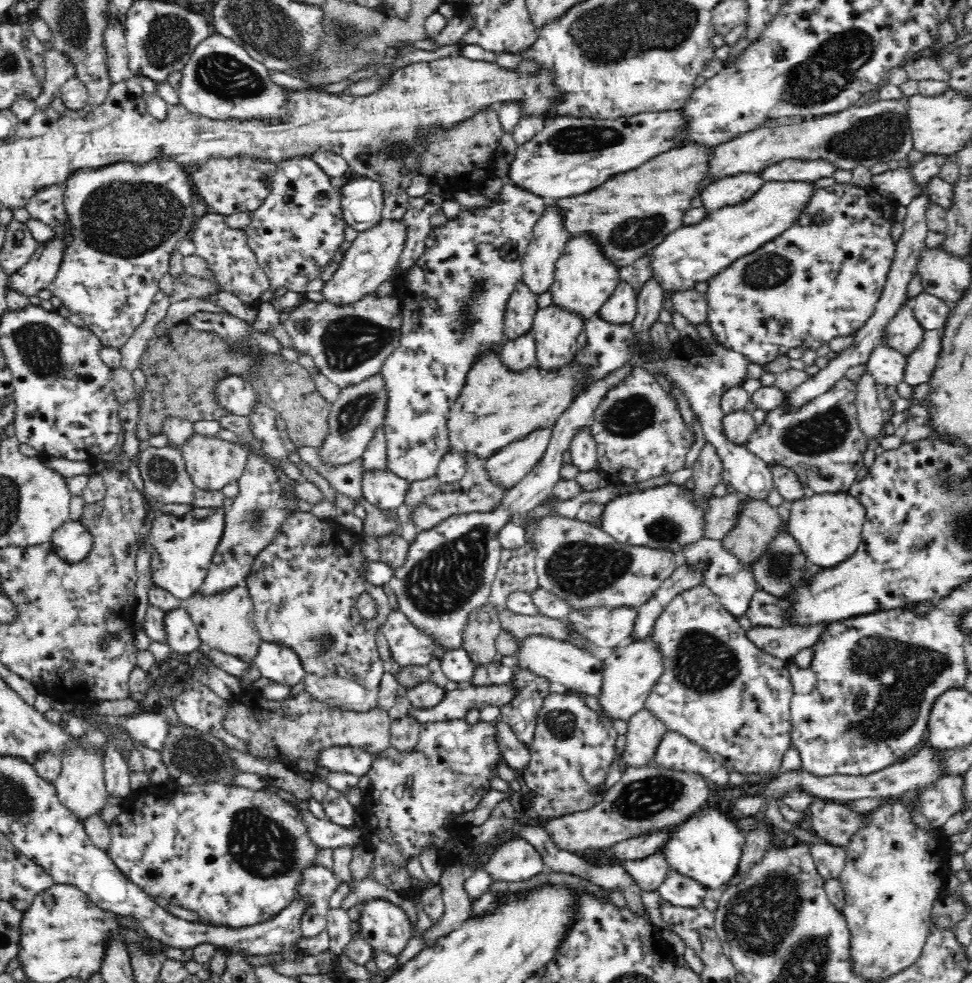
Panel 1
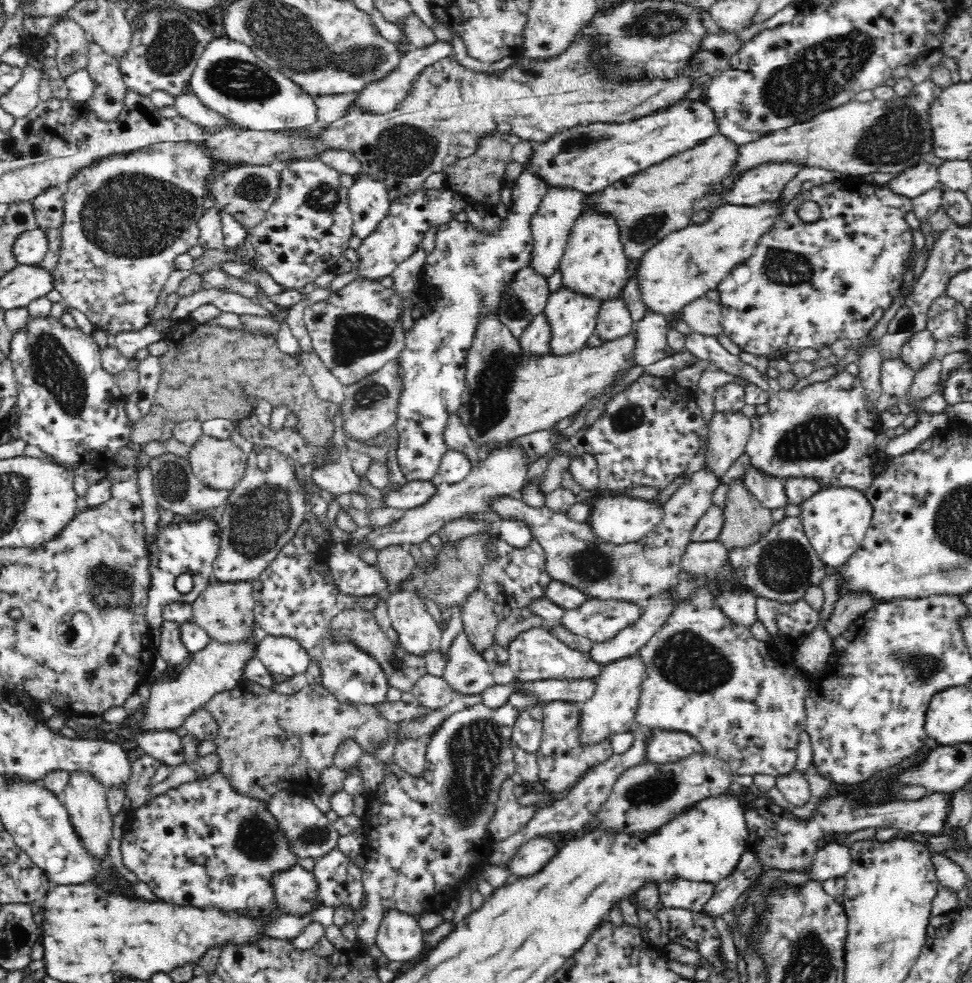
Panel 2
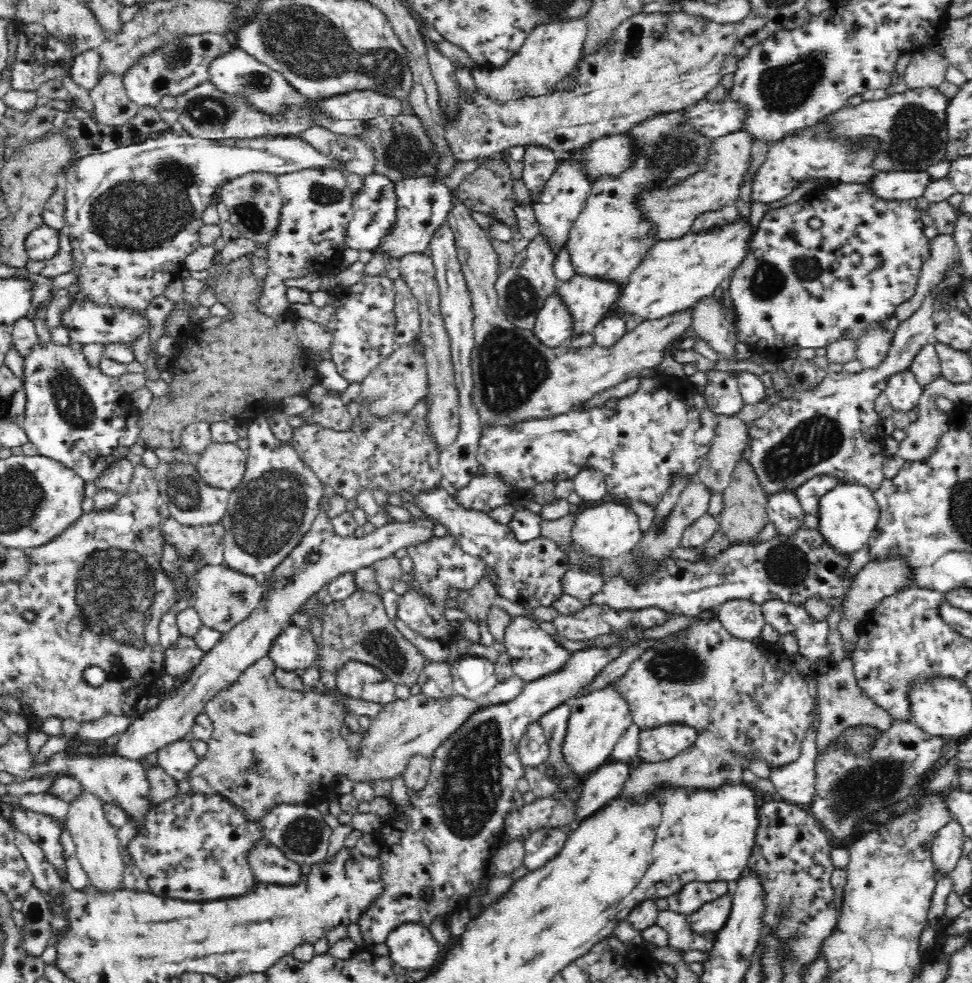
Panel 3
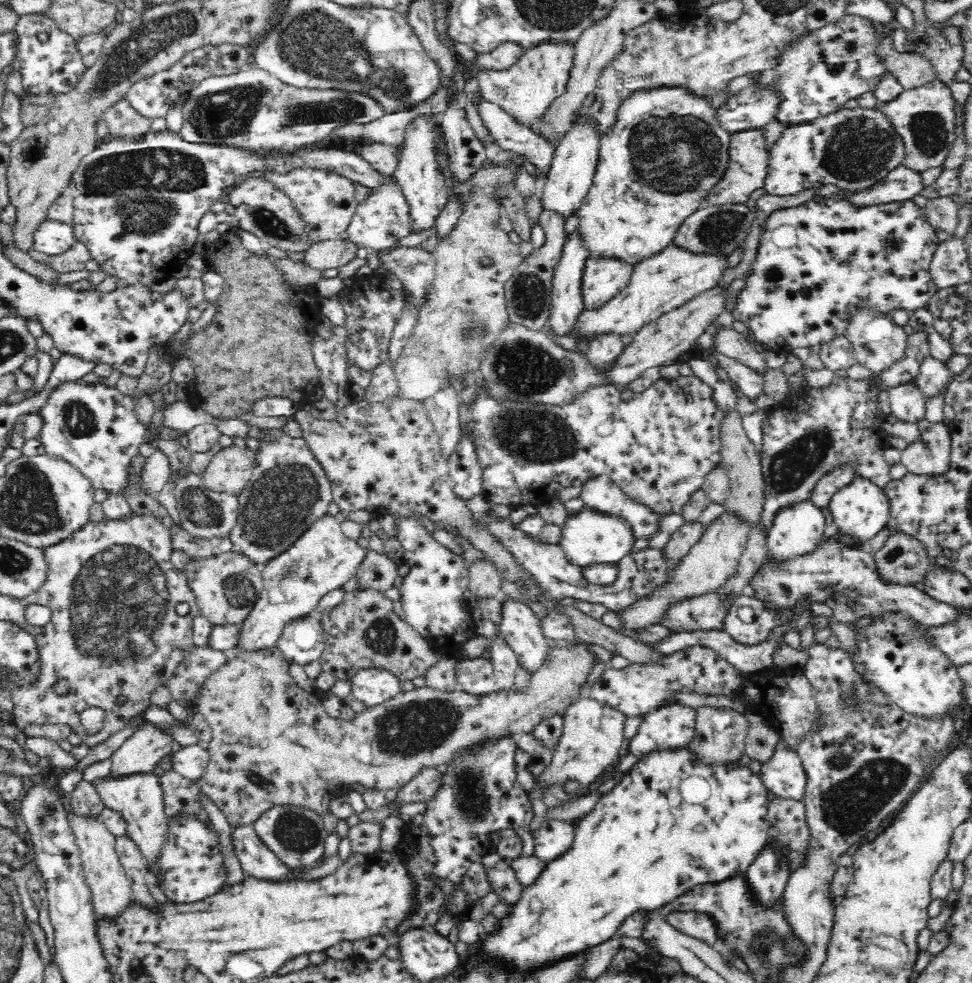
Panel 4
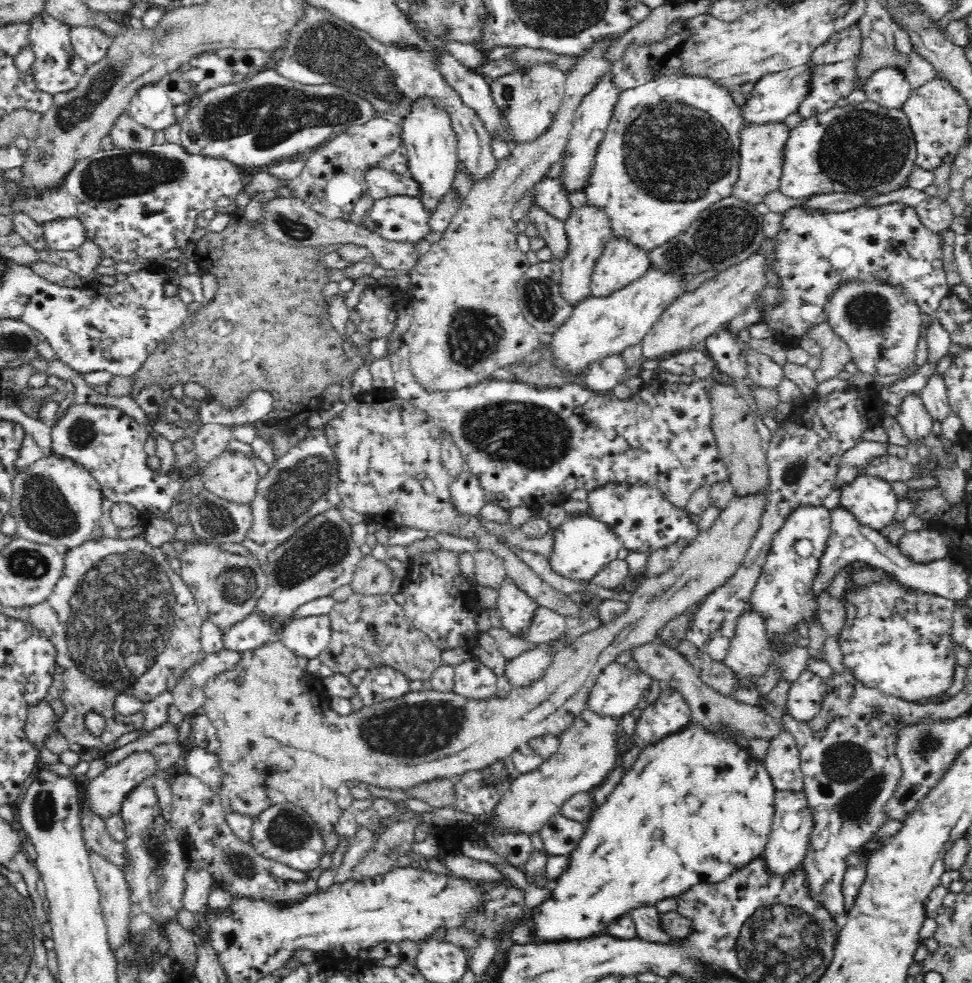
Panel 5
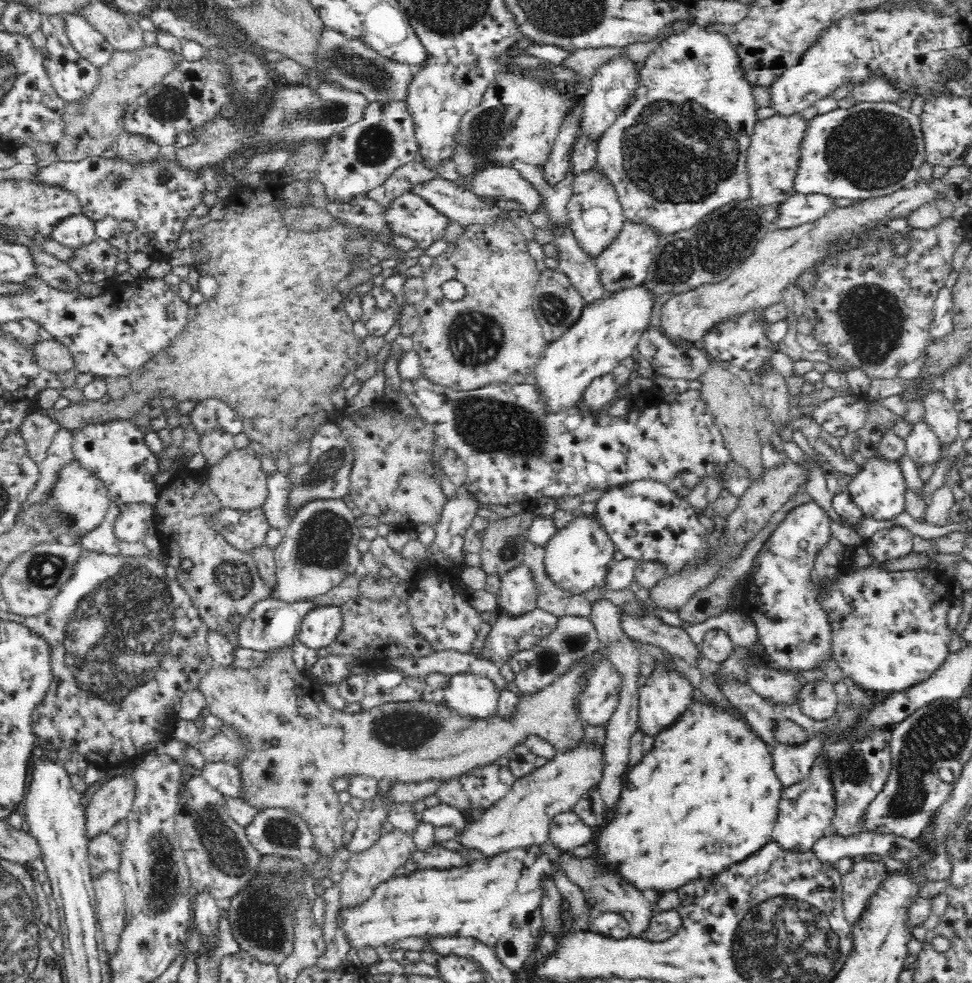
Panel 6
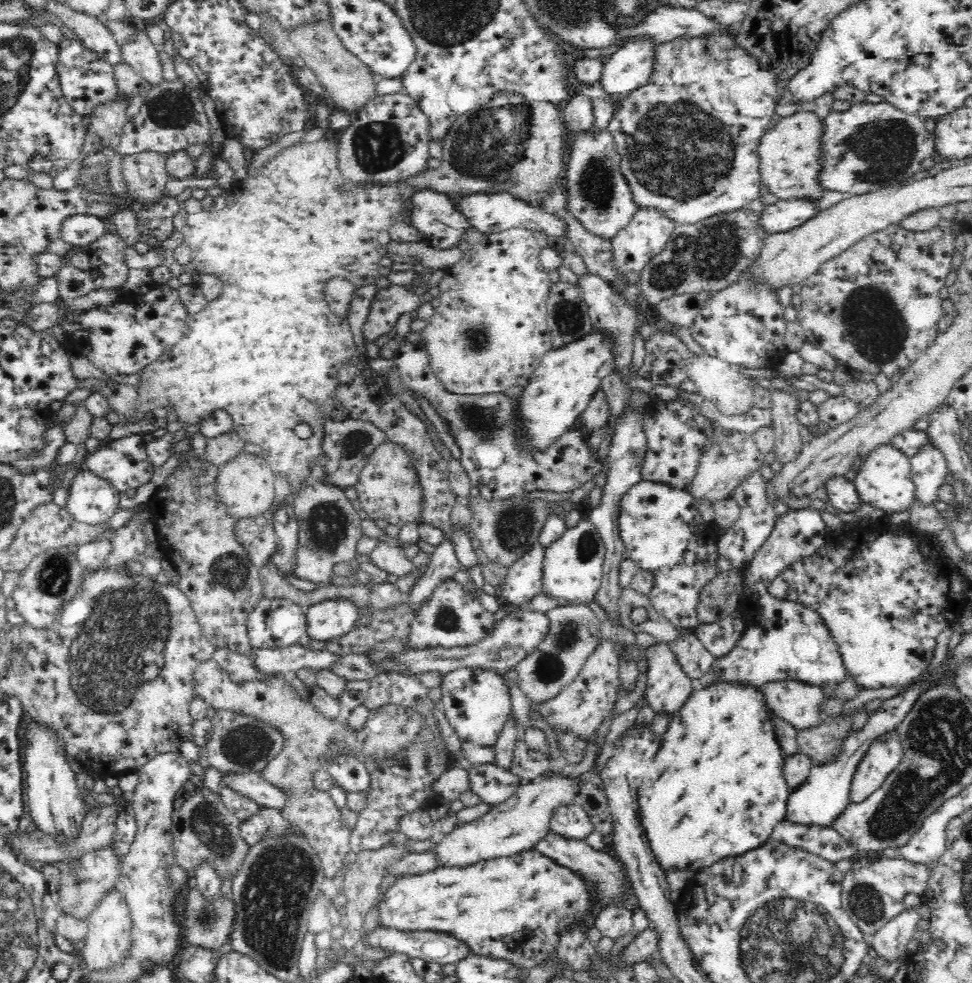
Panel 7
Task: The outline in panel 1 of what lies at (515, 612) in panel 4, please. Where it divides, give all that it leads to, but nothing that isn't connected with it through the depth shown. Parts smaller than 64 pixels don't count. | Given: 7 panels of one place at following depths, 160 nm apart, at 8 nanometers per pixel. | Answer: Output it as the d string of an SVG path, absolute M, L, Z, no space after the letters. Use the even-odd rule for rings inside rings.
M533 634L525 636L519 642L516 667L535 674L536 677L546 678L549 682L558 682L566 689L574 689L582 693L599 696L602 686L602 661L591 652L576 643L558 640L544 635Z

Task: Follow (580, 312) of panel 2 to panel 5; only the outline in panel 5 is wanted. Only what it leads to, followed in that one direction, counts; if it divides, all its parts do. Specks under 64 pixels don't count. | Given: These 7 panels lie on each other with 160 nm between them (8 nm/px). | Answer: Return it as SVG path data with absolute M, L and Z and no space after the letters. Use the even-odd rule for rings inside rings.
M616 235L606 244L596 261L590 283L590 294L603 297L642 278L650 269L649 250Z

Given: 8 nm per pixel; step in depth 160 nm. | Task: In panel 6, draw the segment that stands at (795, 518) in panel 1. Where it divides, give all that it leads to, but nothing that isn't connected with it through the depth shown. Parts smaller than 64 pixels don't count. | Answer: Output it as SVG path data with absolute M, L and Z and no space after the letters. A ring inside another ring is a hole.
M873 453L871 459L862 466L848 484L848 492L854 503L862 509L864 519L871 527L891 524L892 519L905 512L906 508L906 492L909 488L904 478L904 470L898 461L876 457Z

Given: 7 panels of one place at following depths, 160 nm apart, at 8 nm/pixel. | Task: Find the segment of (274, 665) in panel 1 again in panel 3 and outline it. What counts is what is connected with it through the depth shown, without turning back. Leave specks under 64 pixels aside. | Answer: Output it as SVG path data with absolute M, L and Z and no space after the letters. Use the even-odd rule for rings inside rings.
M290 625L279 635L269 650L278 669L294 671L313 667L317 657L316 638L309 626Z

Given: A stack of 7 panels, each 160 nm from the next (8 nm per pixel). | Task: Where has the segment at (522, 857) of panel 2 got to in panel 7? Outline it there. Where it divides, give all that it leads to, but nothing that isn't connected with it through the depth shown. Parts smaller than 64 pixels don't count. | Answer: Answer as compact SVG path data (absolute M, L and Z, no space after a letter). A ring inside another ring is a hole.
M576 802L558 806L550 818L549 828L551 837L561 836L581 843L596 831L586 810Z

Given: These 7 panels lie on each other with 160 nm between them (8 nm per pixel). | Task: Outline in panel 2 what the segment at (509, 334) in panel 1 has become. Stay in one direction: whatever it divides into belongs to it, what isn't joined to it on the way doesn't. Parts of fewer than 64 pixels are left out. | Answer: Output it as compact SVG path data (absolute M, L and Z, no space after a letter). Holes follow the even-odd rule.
M532 266L517 270L499 296L496 312L514 336L520 337L536 313L544 310L550 296L548 277Z

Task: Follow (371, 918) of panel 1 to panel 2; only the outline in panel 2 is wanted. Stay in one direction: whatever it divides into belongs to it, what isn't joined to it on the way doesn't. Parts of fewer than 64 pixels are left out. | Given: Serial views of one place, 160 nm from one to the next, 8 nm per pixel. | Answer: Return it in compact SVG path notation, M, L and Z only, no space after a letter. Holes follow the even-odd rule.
M396 910L384 914L382 924L380 924L380 928L378 928L376 934L376 945L384 953L383 961L404 963L422 960L422 952L426 950L424 948L424 944L426 944L425 931L420 927L418 921L419 919L417 917Z

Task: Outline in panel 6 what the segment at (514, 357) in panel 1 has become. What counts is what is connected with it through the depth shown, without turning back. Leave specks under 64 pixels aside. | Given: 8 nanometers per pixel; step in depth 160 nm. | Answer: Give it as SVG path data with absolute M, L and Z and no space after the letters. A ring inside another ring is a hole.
M598 166L575 174L572 188L572 198L566 208L570 215L570 230L584 252L596 258L622 232L627 221L624 207L618 198L616 187Z

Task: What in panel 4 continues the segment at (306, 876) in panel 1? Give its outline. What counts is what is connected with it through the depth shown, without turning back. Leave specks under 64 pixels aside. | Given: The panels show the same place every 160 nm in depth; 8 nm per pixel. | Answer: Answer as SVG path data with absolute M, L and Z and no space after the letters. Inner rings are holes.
M252 825L234 826L231 840L245 877L277 881L290 874L291 869L278 861L278 857L260 841Z

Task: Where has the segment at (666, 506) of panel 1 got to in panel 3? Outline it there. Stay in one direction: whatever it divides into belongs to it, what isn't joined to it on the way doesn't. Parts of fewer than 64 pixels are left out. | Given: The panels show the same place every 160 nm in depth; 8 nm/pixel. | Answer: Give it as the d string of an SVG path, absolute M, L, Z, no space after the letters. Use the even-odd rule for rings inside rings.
M610 502L595 504L594 507L576 509L573 527L571 528L571 544L578 553L597 561L612 561L624 556L636 548L642 536L638 515L630 507Z

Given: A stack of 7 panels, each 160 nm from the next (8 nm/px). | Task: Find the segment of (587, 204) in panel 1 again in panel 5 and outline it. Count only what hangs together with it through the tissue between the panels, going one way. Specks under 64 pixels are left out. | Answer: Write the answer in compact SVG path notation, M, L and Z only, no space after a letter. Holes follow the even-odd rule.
M784 122L748 123L741 133L739 174L732 195L750 204L762 204L770 192L780 191L784 174L784 148L791 131Z

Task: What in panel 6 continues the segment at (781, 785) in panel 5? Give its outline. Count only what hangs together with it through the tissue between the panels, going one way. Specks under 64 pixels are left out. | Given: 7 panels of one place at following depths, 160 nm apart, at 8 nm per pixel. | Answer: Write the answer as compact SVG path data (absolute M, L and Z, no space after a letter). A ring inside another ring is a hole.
M822 731L804 744L778 744L772 748L774 771L785 787L804 780L811 771L815 758L830 738L830 731Z

